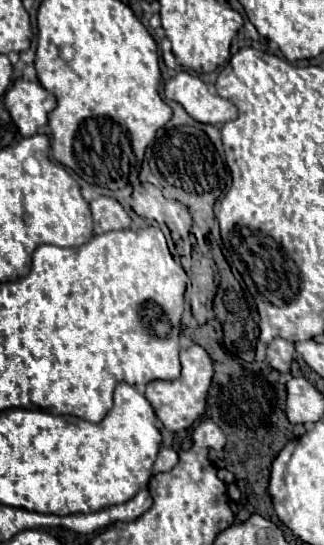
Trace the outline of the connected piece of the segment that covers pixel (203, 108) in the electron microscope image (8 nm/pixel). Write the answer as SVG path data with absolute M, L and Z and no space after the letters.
M179 71L175 77L171 77L165 83L163 93L167 99L183 105L183 109L199 123L223 125L237 119L237 107L231 101L213 95L197 75L187 71Z

